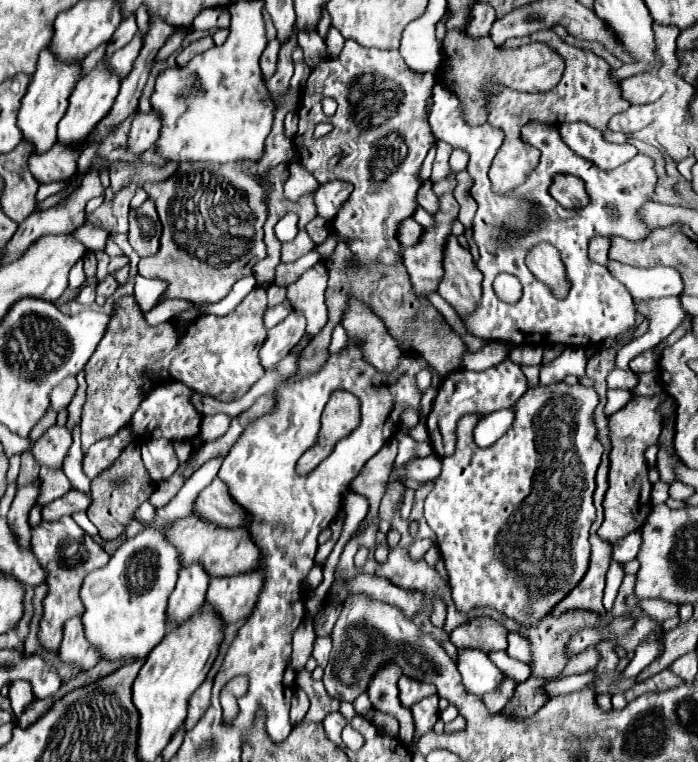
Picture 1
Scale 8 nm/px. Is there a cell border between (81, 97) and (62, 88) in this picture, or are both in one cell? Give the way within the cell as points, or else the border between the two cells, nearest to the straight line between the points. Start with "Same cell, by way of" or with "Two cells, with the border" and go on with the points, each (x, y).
Two cells, with the border (57, 141), (58, 124), (68, 109), (68, 98), (72, 95), (79, 79)

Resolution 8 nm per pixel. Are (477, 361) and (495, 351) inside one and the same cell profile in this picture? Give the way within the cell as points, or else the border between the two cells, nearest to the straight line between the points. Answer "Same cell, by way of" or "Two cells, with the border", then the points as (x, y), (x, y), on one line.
Same cell, by way of (489, 358)

